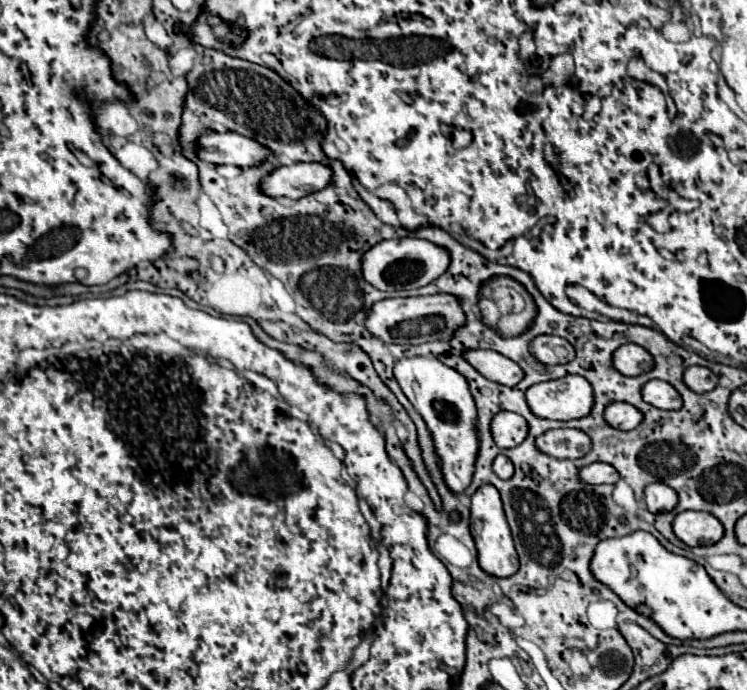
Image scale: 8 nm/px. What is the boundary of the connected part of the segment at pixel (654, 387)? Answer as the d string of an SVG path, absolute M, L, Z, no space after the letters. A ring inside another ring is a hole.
M658 379L648 381L642 387L642 399L656 409L680 409L682 407L682 399L678 391L670 383L658 381Z

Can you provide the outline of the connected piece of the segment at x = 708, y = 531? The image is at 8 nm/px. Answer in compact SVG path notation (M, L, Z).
M702 511L678 513L672 521L672 531L688 547L712 545L712 543L720 541L720 537L724 535L720 521L714 515L702 513Z

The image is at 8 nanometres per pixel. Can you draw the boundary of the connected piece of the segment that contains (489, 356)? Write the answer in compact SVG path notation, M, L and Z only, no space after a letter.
M466 349L462 353L462 357L486 379L496 381L500 385L516 385L524 373L522 369L510 361L508 357L496 353L496 351L488 351L488 349Z

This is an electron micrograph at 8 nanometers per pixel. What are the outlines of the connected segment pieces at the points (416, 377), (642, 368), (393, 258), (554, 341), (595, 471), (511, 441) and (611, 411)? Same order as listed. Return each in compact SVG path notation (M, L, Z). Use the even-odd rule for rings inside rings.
M408 357L400 359L394 365L394 377L414 405L414 409L422 415L426 427L430 429L438 465L444 477L446 487L460 495L472 481L474 459L478 453L478 431L476 431L476 403L470 395L468 381L454 369L440 363L436 357Z
M626 343L614 351L614 369L618 373L632 377L632 375L642 375L652 369L652 357L646 349L634 343Z
M416 237L404 239L390 239L380 241L374 249L368 249L362 255L362 275L370 285L380 291L402 291L402 289L416 289L432 283L438 279L450 265L450 255L446 249Z
M538 335L530 343L530 353L542 365L560 365L574 359L574 347L556 335Z
M592 463L578 471L580 481L586 485L600 485L600 483L616 483L620 481L618 471L606 463Z
M502 411L502 413L496 413L492 417L490 433L494 437L494 443L500 449L508 449L508 447L516 447L524 441L524 437L528 433L528 425L526 425L526 419L522 415Z
M610 403L604 409L604 417L606 423L618 431L630 431L642 421L642 413L628 403Z

